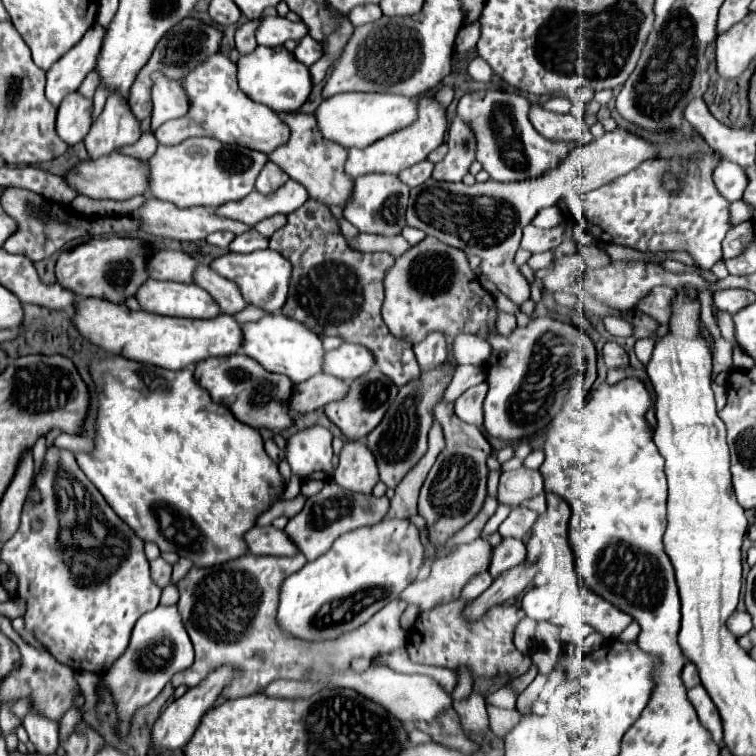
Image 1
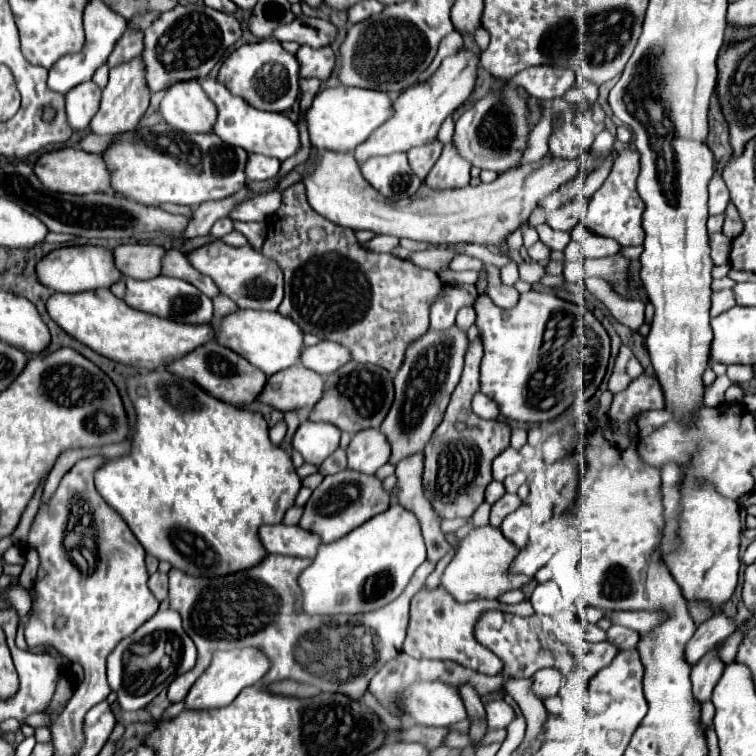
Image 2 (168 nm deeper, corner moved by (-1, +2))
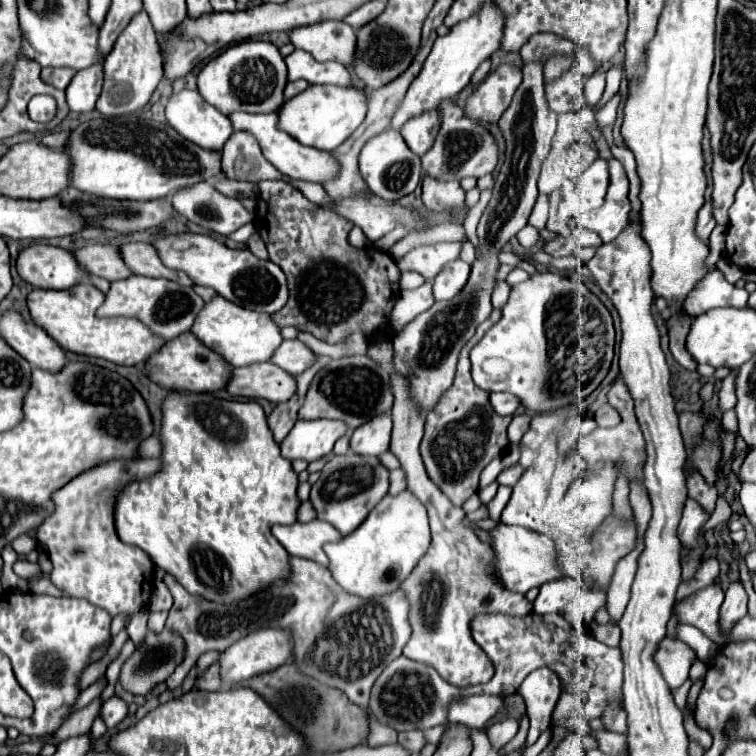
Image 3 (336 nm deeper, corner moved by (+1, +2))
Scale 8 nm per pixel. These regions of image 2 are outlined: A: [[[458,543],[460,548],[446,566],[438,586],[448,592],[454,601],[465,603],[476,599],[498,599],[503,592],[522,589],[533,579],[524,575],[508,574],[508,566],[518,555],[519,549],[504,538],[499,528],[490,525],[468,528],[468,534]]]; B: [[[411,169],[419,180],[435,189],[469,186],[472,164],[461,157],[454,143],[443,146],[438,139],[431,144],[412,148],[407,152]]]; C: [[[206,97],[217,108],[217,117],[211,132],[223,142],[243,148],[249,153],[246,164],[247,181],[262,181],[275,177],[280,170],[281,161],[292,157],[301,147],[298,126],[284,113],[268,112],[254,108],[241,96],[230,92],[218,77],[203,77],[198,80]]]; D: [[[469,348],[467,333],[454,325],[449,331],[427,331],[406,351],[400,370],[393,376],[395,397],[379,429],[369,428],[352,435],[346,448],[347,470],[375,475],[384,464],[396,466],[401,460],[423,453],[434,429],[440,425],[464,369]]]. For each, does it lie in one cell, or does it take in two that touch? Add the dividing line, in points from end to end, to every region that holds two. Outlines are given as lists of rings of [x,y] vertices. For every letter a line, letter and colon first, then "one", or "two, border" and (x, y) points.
A: one
B: two, border (443, 146), (435, 164), (423, 181)
C: two, border (249, 154), (268, 155), (276, 157), (280, 161)
D: two, border (379, 429), (378, 431), (390, 447), (389, 462)

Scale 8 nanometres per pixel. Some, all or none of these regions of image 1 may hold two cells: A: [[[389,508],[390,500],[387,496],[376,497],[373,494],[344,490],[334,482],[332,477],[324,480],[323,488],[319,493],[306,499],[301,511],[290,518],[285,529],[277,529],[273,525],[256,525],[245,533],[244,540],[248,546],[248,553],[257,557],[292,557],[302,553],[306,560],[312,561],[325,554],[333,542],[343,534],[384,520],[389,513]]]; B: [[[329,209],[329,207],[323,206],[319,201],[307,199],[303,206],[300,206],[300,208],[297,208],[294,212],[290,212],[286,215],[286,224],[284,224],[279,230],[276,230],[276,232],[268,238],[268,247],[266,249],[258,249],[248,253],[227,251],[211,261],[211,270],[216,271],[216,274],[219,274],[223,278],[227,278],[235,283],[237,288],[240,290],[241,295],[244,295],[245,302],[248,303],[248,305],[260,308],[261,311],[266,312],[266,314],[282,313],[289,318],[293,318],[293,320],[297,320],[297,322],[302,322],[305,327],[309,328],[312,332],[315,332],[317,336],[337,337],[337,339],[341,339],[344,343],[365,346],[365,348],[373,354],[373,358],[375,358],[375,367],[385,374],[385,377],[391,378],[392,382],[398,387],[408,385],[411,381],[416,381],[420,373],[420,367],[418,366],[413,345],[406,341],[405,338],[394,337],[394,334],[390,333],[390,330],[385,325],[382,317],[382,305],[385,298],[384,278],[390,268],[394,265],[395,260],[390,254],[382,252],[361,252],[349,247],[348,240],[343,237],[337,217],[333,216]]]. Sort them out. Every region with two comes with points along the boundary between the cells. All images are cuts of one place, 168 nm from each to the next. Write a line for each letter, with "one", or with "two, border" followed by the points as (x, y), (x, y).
A: two, border (284, 529), (284, 532), (300, 552)
B: two, border (267, 247), (280, 253), (291, 264), (287, 296), (279, 310), (280, 312)

